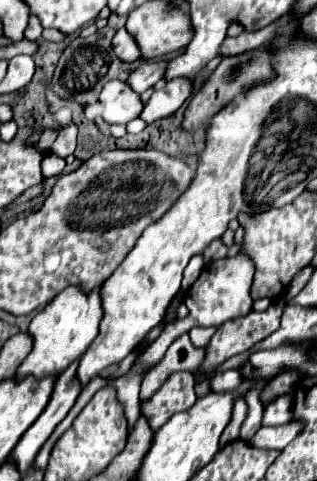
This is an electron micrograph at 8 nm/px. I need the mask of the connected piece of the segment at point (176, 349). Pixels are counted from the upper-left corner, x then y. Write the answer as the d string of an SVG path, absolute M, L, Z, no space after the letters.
M184 334L171 344L167 353L167 361L169 362L163 362L163 370L159 370L159 373L157 373L157 367L161 365L162 360L147 372L145 378L151 377L151 383L144 378L140 393L151 393L152 397L172 372L197 370L206 356L206 348L192 346L190 336Z

